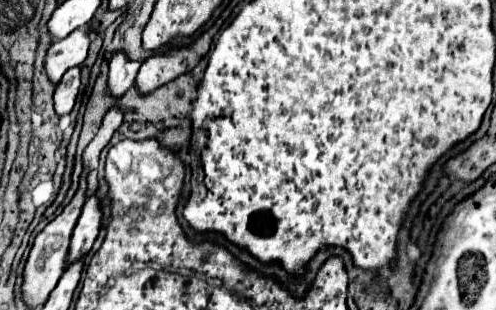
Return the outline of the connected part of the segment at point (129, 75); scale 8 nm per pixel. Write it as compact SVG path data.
M120 51L118 55L114 55L110 59L110 73L108 73L108 93L116 99L120 99L132 85L134 85L134 77L136 71L142 63L138 61L126 61L124 53Z

